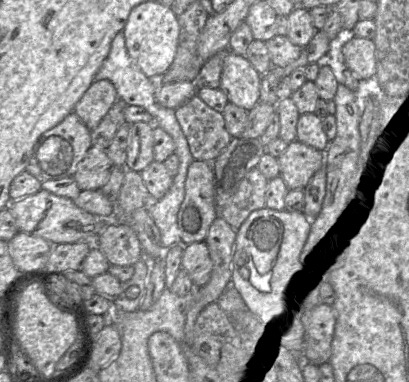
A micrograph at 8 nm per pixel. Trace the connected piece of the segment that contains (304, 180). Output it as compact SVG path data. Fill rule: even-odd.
M298 140L288 143L277 159L279 176L289 190L304 189L313 175L325 167L325 153Z

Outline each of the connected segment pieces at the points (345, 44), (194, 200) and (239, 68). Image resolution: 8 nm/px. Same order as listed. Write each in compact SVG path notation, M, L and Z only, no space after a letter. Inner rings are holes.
M345 35L340 41L340 52L346 67L359 80L376 77L375 43L372 39Z
M194 160L188 168L185 195L177 217L181 245L205 242L209 227L218 216L212 164Z
M226 51L220 78L220 90L227 96L228 102L247 111L251 110L260 99L260 83L262 75L256 71L245 56Z

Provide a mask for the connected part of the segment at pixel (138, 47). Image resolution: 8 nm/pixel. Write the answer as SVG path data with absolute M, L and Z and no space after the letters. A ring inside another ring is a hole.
M146 1L129 13L123 29L127 51L141 71L151 79L159 79L172 64L178 46L178 16L161 1Z

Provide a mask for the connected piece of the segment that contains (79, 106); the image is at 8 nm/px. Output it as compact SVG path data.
M96 80L76 103L73 112L90 130L93 130L117 100L117 92L111 81Z

